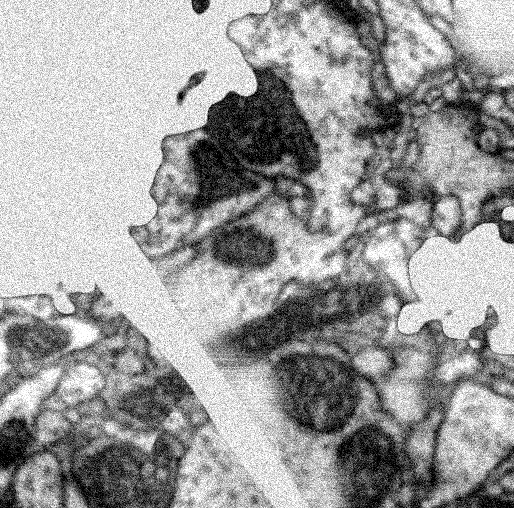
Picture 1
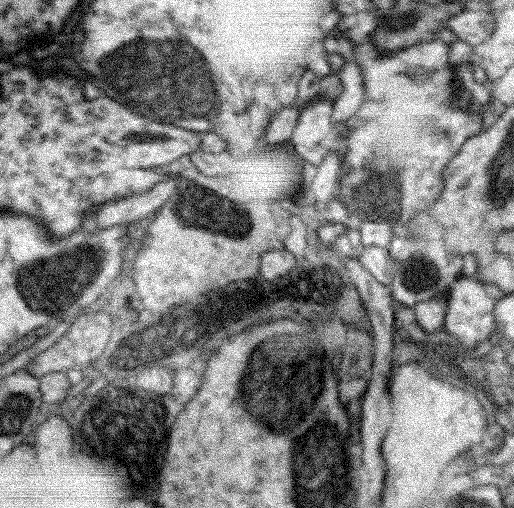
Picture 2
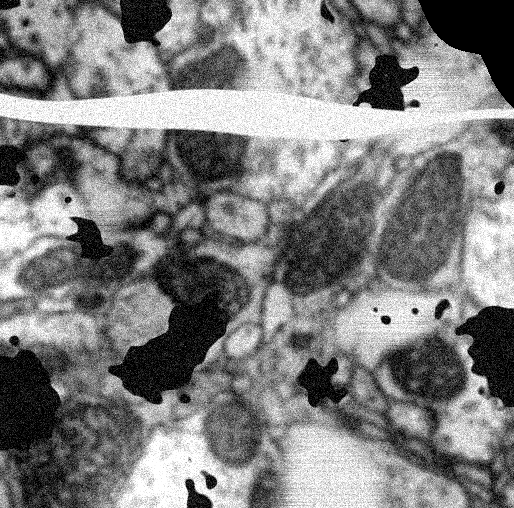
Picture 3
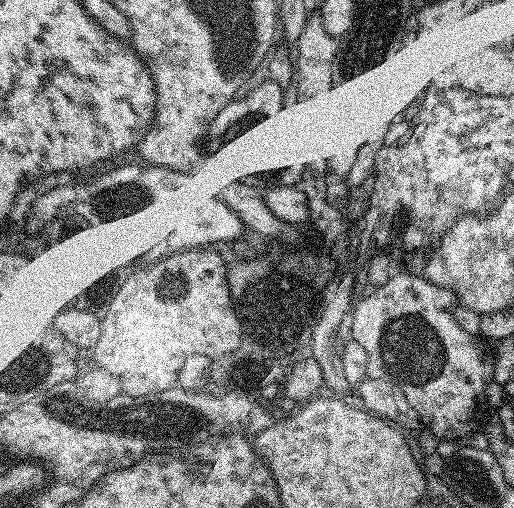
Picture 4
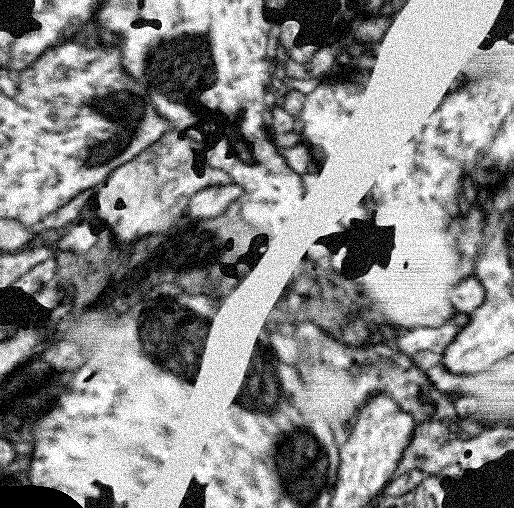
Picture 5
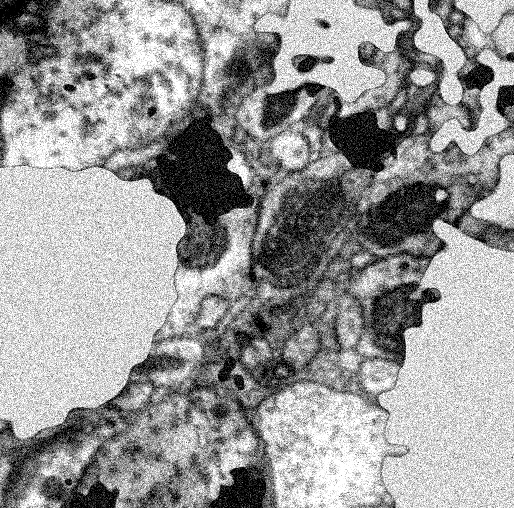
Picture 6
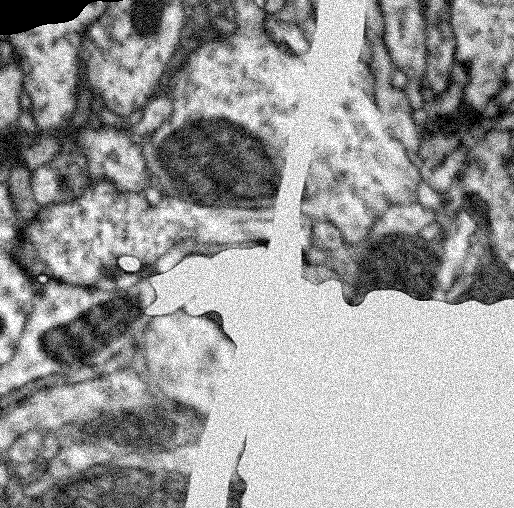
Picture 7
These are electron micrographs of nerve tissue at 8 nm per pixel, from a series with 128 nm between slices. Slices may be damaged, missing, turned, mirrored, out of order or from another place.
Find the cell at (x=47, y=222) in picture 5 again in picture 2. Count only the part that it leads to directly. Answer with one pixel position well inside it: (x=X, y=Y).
(x=127, y=212)

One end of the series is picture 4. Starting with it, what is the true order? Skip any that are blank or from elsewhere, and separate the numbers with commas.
4, 6, 3, 7, 2, 1, 5

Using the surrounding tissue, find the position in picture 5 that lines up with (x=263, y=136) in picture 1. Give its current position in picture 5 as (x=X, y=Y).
(x=190, y=84)

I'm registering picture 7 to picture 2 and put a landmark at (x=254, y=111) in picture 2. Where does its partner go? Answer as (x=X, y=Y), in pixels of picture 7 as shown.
(x=354, y=202)

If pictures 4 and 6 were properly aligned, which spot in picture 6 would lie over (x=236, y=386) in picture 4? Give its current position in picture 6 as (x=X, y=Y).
(x=244, y=332)

